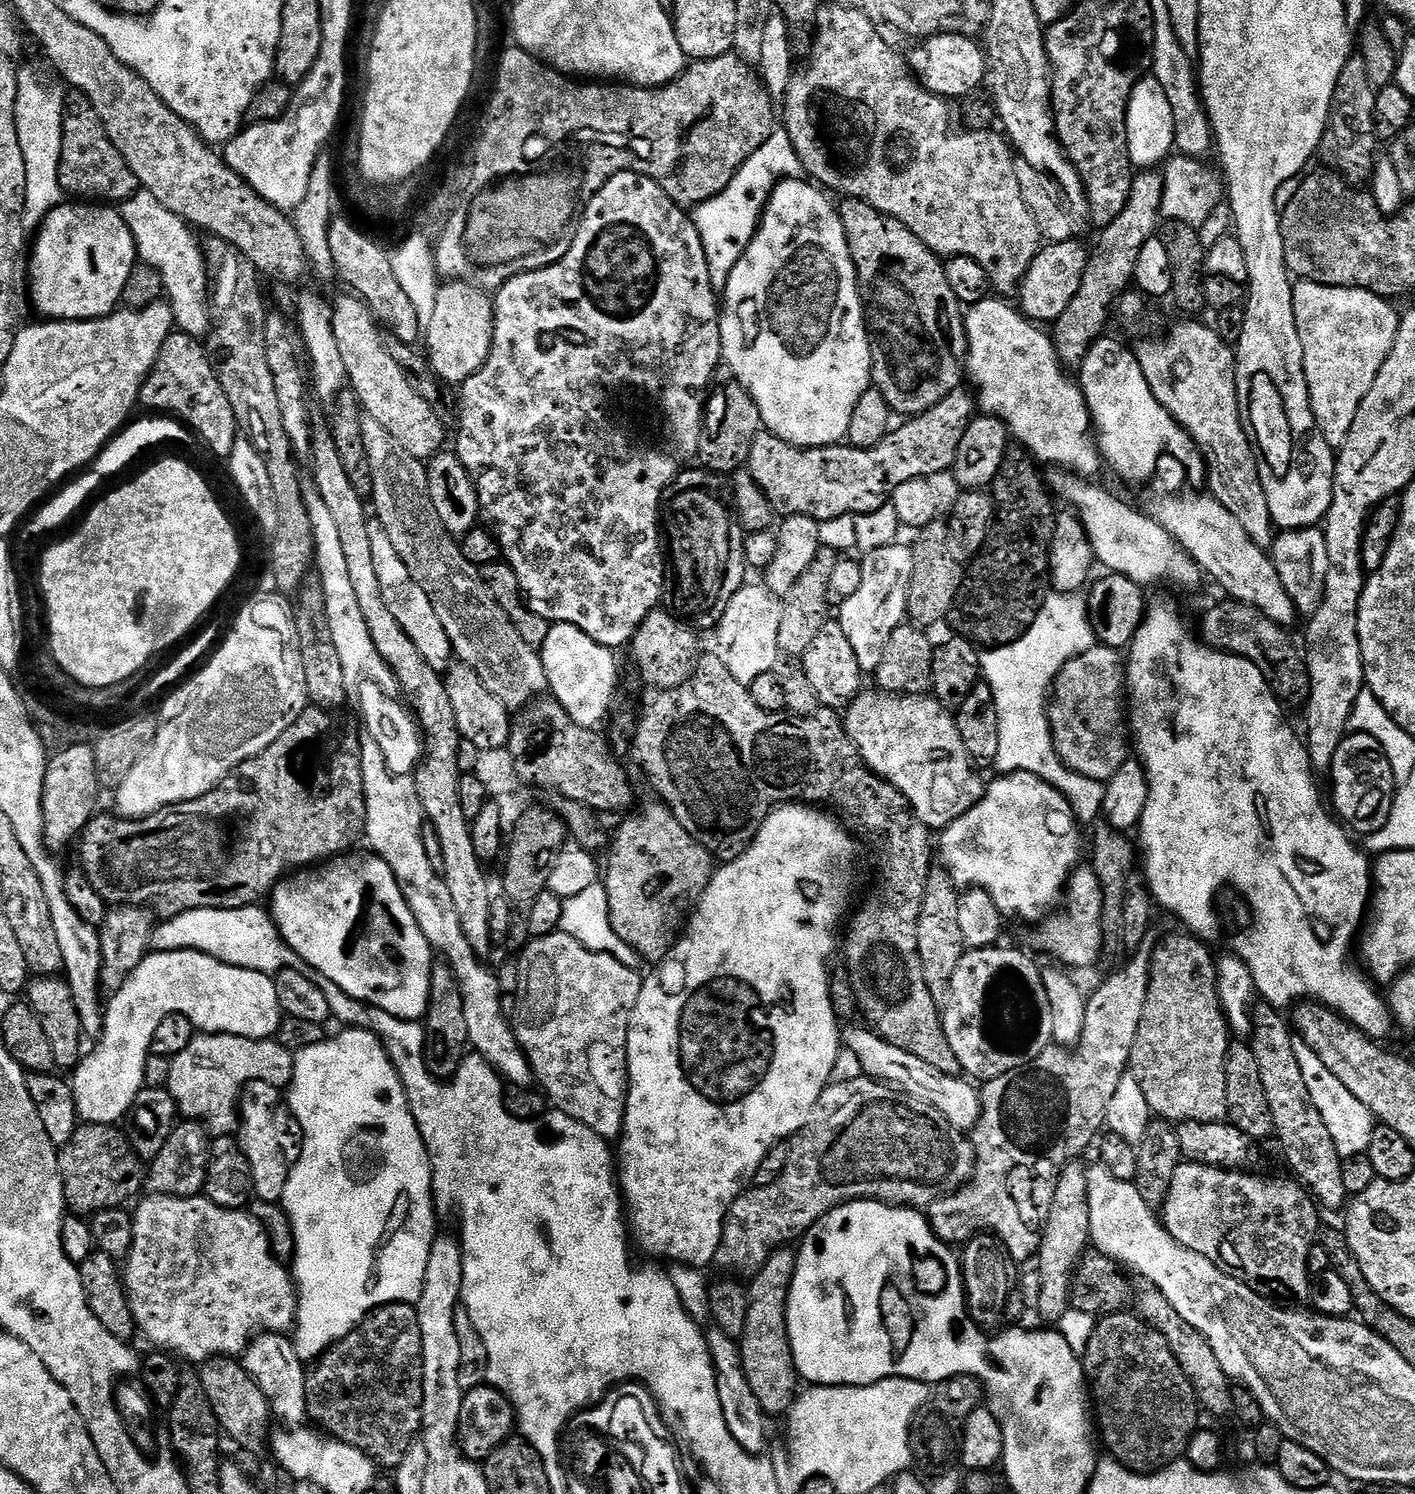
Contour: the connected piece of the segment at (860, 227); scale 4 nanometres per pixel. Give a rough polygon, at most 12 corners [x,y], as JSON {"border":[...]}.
{"border":[[841,199],[872,347],[897,417],[961,387],[965,309],[941,257]]}

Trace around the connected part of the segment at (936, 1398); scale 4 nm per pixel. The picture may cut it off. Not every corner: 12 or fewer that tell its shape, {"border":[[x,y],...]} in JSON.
{"border":[[975,1376],[935,1389],[912,1420],[917,1465],[944,1472],[986,1400]]}

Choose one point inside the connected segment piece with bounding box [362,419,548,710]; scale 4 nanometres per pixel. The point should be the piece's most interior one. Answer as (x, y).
(482, 636)

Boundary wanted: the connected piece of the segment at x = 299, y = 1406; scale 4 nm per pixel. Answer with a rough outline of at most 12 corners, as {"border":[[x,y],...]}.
{"border":[[287,1335],[253,1339],[242,1363],[273,1417],[308,1420],[306,1364]]}

